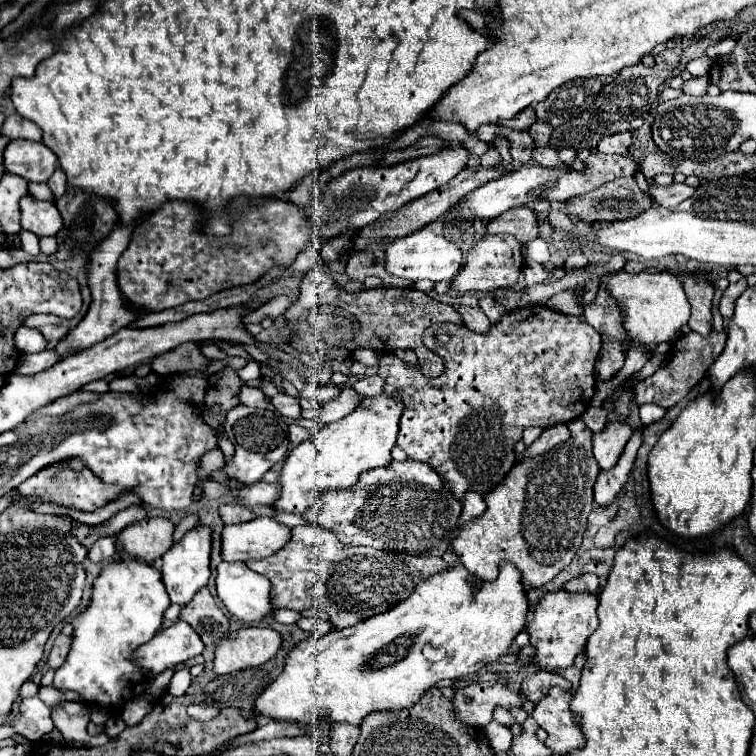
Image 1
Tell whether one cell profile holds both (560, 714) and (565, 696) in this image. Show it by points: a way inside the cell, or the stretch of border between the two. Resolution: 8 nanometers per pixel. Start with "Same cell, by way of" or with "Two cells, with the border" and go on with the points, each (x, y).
Same cell, by way of (556, 712)

